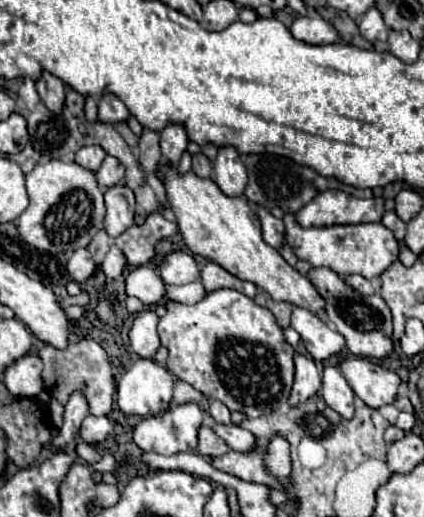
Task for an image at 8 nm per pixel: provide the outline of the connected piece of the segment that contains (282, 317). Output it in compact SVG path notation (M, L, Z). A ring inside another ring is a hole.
M266 299L264 307L266 307L266 309L270 309L270 311L274 313L276 323L278 323L282 329L286 329L286 327L290 325L290 315L292 315L292 305L290 305L290 303L286 303L286 301L278 303L278 301Z

